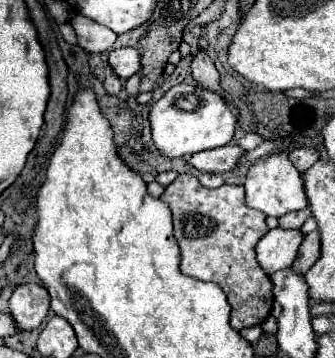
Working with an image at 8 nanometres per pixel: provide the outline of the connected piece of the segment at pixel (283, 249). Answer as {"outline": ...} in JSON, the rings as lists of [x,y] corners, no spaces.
{"outline":[[[281,227],[271,229],[267,237],[263,237],[255,247],[261,269],[267,275],[273,275],[275,271],[291,267],[301,241],[303,241],[303,233],[299,229],[293,231]]]}

